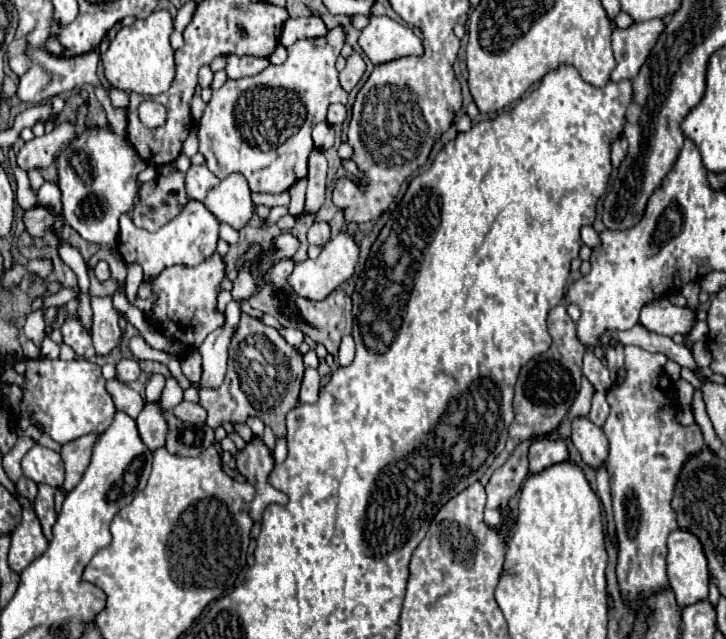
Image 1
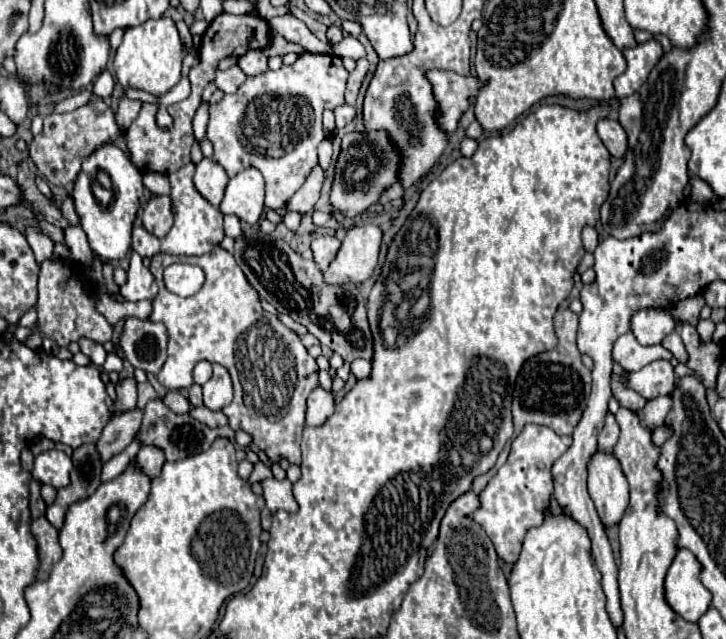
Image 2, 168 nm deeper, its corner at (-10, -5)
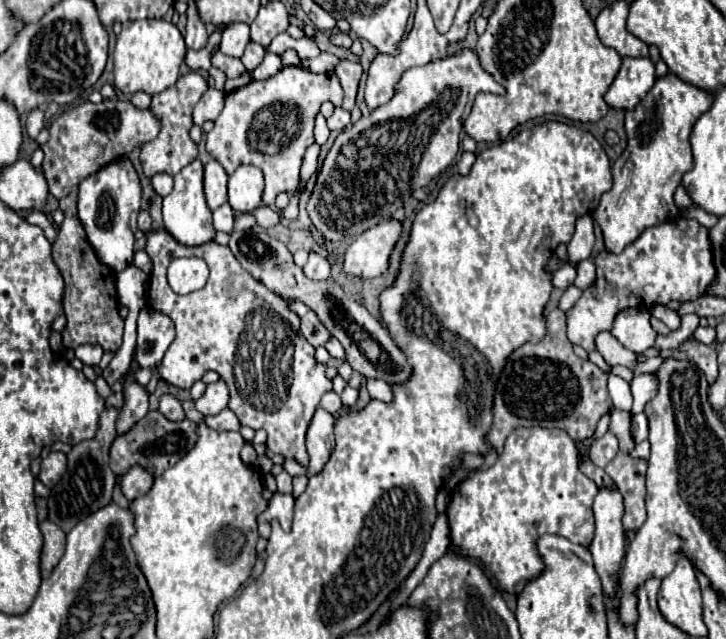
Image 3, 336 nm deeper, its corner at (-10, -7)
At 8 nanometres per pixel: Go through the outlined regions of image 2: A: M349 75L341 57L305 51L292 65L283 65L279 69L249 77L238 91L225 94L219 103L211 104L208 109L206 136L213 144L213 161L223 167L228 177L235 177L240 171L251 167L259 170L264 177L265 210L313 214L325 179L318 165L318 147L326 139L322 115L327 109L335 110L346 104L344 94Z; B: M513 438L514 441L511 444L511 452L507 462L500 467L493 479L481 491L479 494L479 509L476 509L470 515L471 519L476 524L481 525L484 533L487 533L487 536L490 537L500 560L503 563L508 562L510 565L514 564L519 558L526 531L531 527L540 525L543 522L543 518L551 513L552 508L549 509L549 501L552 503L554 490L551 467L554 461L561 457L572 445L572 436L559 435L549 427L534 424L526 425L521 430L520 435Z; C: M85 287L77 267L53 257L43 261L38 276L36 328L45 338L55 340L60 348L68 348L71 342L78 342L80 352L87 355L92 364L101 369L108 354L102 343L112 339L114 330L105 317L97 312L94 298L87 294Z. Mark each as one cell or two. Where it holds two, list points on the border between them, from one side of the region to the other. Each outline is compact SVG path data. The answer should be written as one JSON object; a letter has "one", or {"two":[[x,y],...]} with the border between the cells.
{"A":{"two":[[317,163],[301,186],[286,201],[286,210]]},"B":"one","C":{"two":[[78,341],[82,336],[86,336],[102,342]]}}

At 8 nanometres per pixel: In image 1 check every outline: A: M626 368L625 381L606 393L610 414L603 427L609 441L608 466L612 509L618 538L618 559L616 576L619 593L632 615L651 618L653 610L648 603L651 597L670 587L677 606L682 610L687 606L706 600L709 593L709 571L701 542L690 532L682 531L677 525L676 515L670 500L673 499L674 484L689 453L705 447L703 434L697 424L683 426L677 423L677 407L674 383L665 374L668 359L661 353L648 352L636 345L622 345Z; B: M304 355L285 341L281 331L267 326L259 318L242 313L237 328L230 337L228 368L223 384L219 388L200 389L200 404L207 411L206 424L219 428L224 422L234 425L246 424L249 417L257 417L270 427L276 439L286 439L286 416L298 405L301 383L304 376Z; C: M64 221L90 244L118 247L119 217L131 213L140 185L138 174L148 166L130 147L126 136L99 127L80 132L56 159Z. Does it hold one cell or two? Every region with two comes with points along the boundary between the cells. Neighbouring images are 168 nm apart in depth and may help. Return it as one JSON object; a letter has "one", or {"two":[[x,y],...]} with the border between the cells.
{"A":{"two":[[678,527],[667,537],[665,544],[664,559],[668,586]]},"B":"one","C":"one"}

